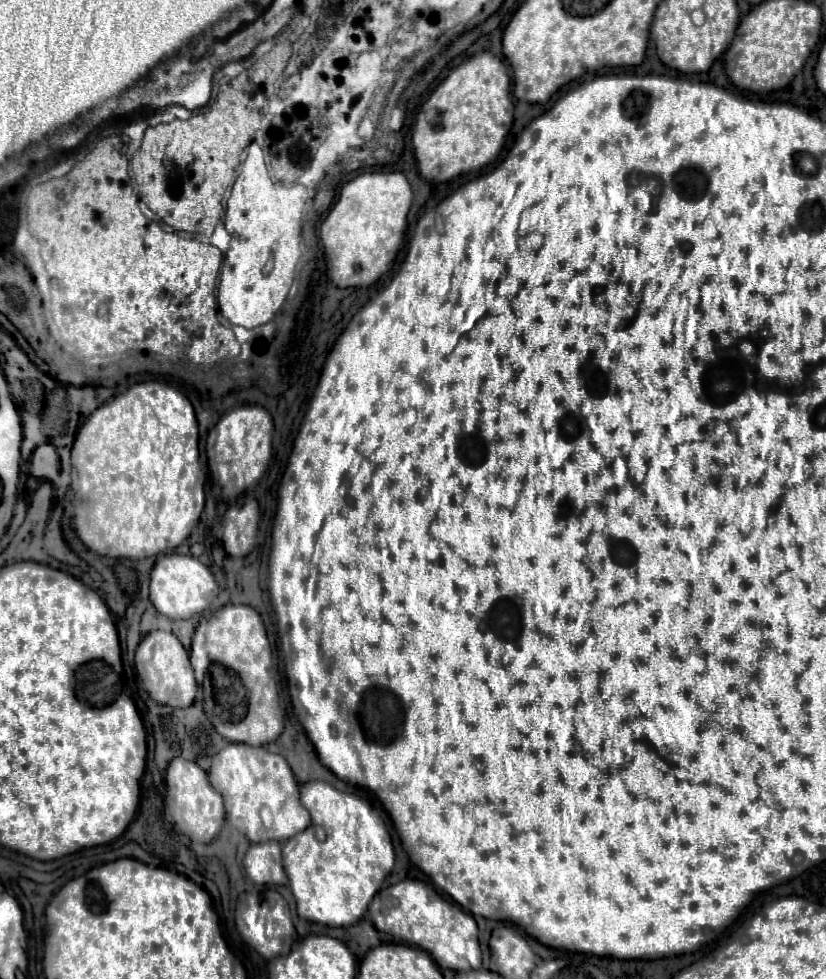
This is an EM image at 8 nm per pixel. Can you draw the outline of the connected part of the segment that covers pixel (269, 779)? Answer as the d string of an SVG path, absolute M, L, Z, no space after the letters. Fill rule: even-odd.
M228 742L226 748L214 756L208 778L212 788L224 798L226 820L250 842L282 842L310 826L310 812L302 808L298 782L280 754L272 754L266 748Z

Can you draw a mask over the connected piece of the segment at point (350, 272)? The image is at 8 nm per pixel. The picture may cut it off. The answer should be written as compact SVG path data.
M368 172L350 180L320 226L332 282L338 288L370 286L394 262L404 240L412 188L402 172Z

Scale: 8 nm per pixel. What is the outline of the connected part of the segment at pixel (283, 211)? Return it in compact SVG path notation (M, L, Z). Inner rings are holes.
M250 148L242 172L232 186L224 218L232 242L224 254L220 272L218 306L230 324L244 328L262 326L270 322L284 304L300 258L300 230L306 200L308 192L302 184L274 182L266 170L260 148Z

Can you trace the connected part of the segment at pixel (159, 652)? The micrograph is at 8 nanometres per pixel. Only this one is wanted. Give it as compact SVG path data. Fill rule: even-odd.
M156 630L142 638L136 650L136 672L154 702L174 708L188 708L194 702L196 696L194 670L190 666L188 652L172 632Z

